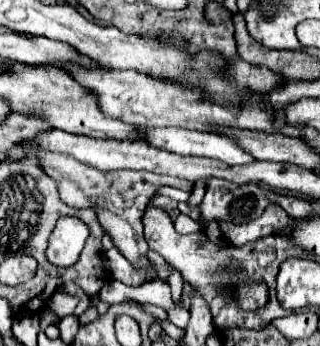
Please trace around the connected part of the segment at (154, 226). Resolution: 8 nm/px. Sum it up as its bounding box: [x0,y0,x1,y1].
[143,208,303,330]

